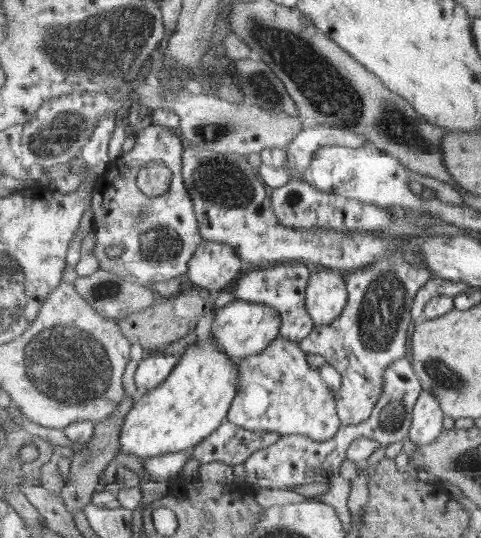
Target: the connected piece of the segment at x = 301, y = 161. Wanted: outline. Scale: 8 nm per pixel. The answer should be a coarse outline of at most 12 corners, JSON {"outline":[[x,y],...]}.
{"outline":[[333,126],[305,128],[285,148],[285,167],[301,180],[315,153],[333,145],[371,146]]}

